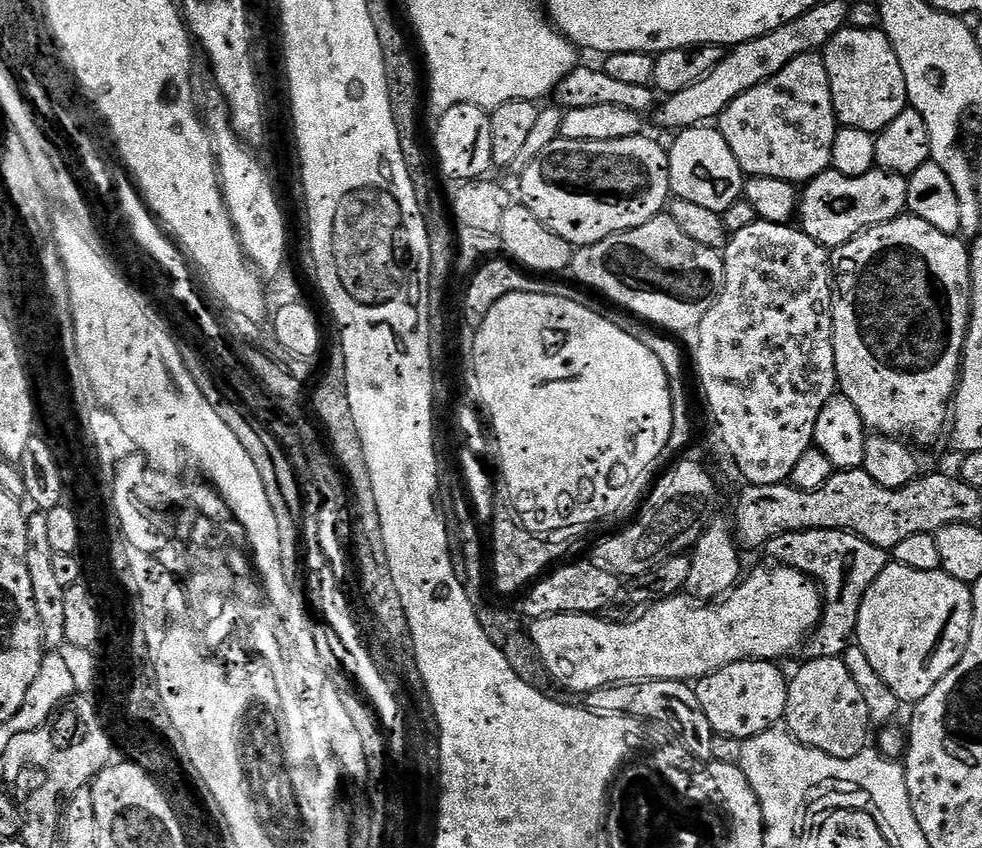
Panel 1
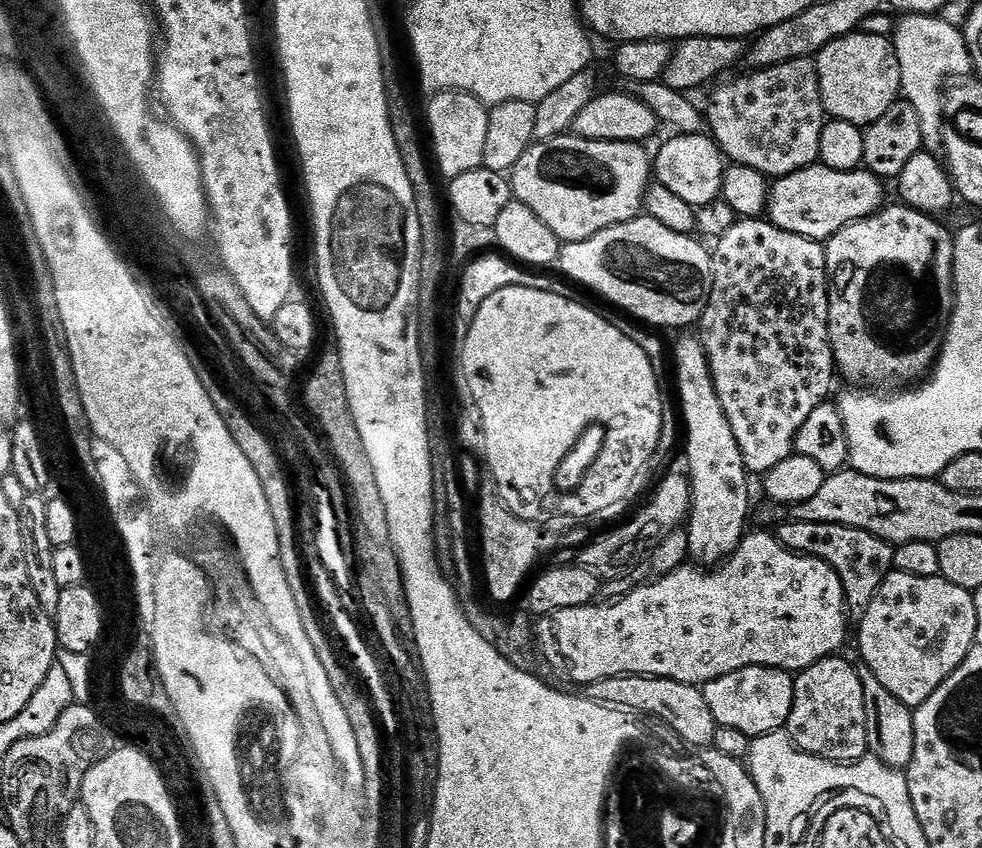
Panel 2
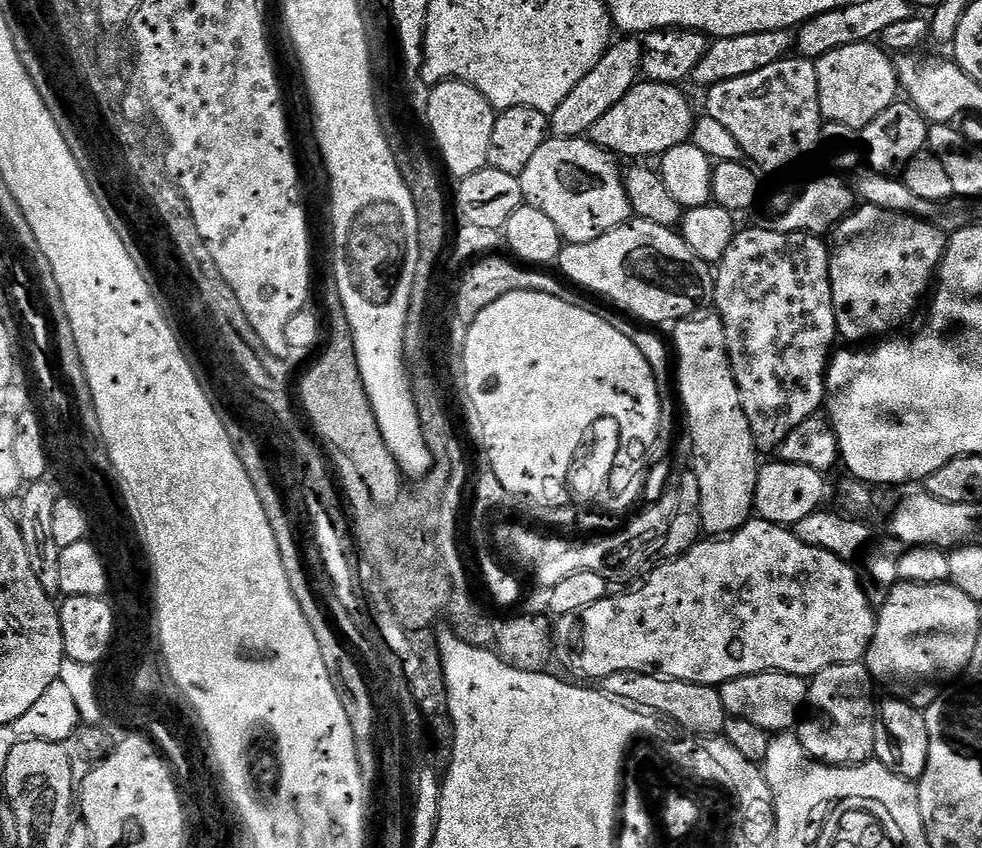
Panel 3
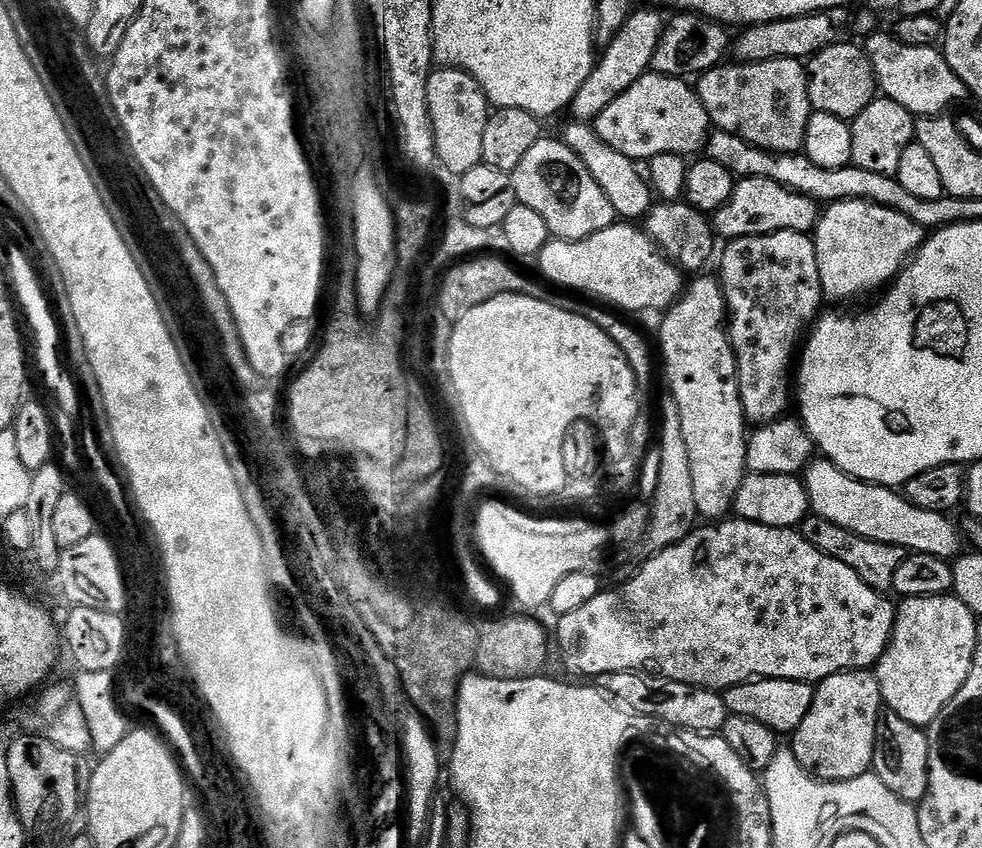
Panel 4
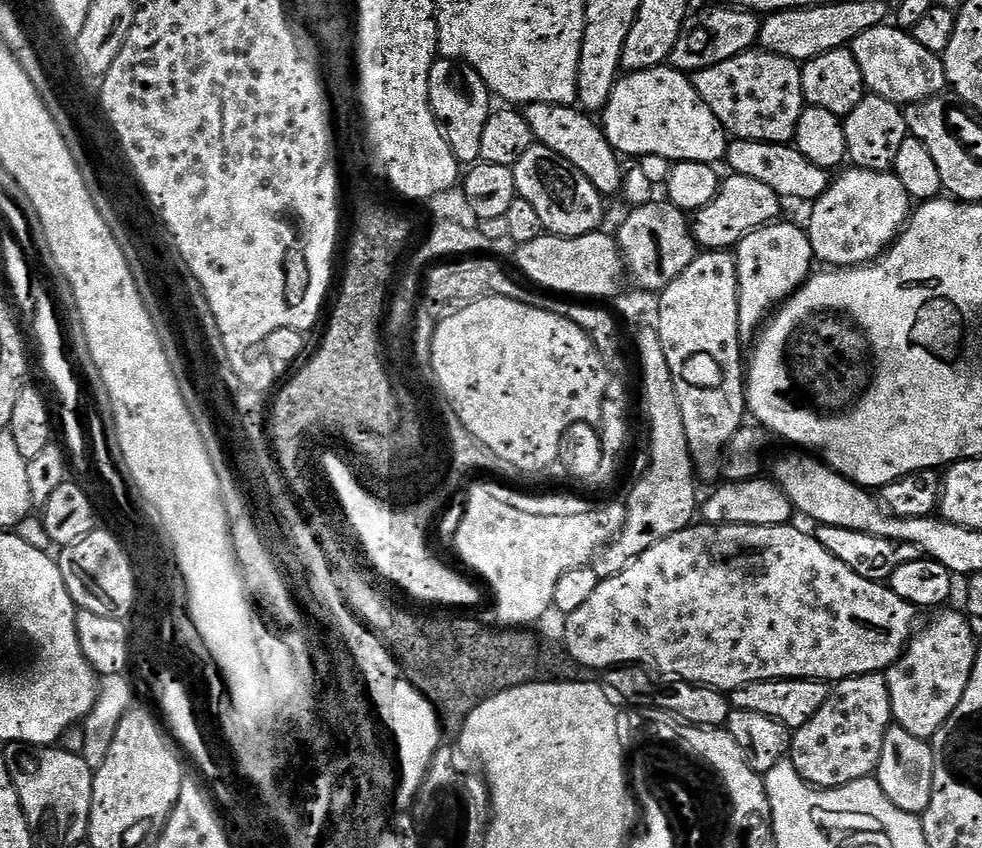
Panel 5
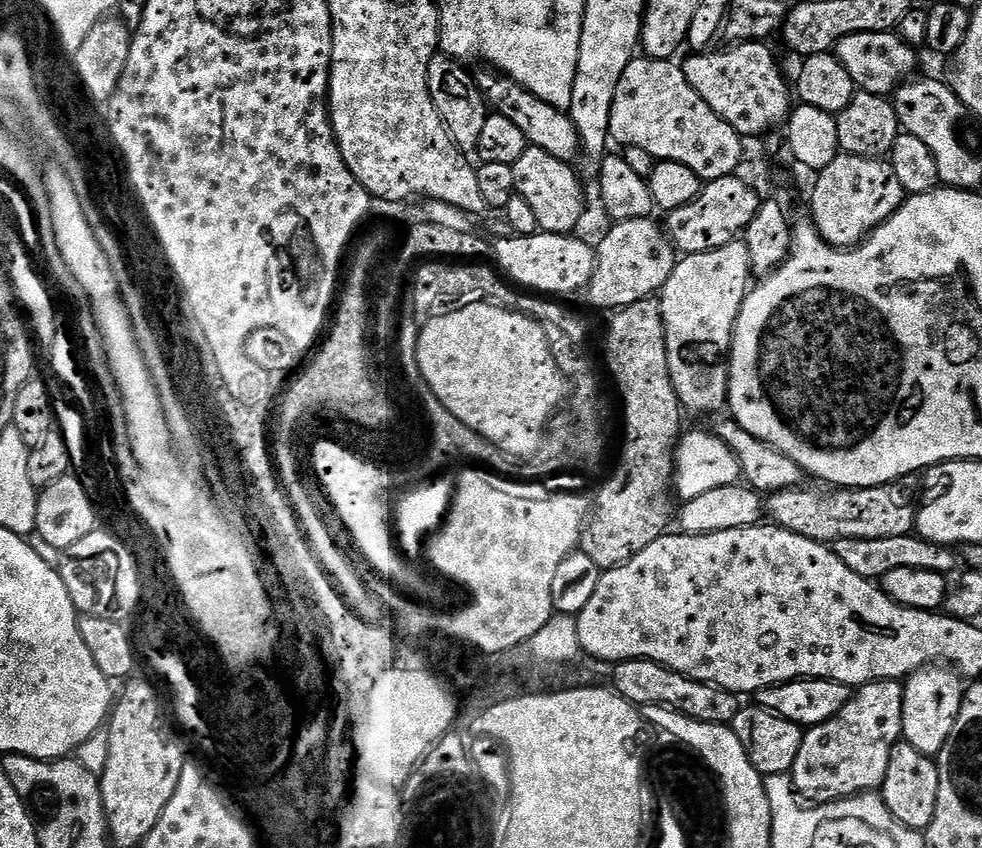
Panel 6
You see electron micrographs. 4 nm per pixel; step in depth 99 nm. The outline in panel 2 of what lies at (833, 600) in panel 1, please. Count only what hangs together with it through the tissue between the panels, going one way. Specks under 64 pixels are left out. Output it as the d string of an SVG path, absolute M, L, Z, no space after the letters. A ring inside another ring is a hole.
M791 518L785 520L785 524L780 529L775 529L775 536L793 552L818 556L825 560L838 574L838 578L842 578L849 609L863 610L870 606L870 602L874 602L874 594L878 594L882 582L894 568L896 548L893 545L887 544L882 538L866 530L858 530L850 526L806 522Z

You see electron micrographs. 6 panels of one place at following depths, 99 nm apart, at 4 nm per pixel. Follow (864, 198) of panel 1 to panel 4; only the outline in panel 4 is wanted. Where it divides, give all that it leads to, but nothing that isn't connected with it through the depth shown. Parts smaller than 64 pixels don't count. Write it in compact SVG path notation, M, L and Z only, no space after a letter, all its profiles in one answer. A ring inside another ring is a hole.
M740 178L732 196L711 217L713 229L721 241L765 236L771 232L811 233L820 220L822 208L817 201L801 192L791 192L770 178Z

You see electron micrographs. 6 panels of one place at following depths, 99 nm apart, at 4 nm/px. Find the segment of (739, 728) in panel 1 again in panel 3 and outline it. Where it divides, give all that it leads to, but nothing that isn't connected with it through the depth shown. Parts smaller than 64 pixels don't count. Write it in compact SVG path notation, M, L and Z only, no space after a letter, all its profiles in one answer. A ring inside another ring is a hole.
M763 672L734 678L719 685L722 706L726 706L729 717L744 719L769 734L789 731L799 721L808 698L809 681L802 676Z

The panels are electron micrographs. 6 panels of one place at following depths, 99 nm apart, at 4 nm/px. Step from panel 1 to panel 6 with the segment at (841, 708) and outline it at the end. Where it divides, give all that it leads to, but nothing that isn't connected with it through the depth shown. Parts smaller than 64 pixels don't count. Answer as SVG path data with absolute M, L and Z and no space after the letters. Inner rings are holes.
M875 680L859 685L834 718L811 725L803 733L798 756L790 771L797 797L815 806L833 804L835 800L859 796L862 792L876 792L886 778L890 750L901 743L904 734L903 701L901 681Z

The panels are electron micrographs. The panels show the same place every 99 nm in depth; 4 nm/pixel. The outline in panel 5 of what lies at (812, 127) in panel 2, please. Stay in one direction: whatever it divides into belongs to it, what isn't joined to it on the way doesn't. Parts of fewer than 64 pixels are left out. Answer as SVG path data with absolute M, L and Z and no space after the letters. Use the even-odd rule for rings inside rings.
M749 50L718 66L691 73L690 79L702 102L714 110L729 137L738 140L761 140L771 144L792 144L796 139L798 118L806 101L802 94L801 65L790 58L763 50Z

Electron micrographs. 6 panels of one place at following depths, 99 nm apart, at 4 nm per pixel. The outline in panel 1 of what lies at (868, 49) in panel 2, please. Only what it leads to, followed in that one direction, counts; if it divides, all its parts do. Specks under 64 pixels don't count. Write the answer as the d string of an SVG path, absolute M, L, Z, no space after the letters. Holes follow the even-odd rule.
M846 26L822 50L826 62L826 74L830 74L830 90L836 111L836 119L845 128L866 130L873 134L881 132L902 110L909 107L906 90L906 74L902 74L902 62L898 62L898 54L894 54L894 46L890 46L890 38L879 27L856 29Z

